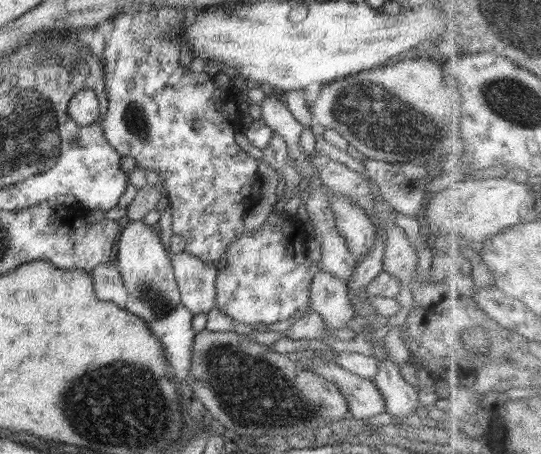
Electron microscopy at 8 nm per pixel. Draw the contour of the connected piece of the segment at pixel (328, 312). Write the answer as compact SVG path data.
M319 270L309 286L310 308L318 312L331 329L348 328L347 323L357 315L343 280Z

